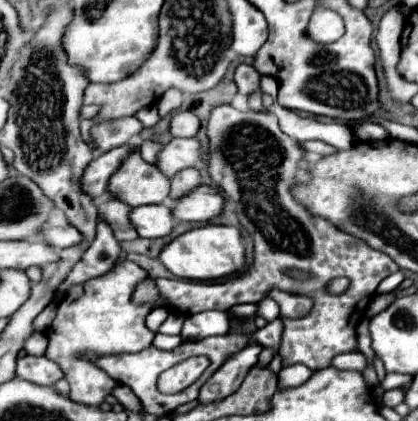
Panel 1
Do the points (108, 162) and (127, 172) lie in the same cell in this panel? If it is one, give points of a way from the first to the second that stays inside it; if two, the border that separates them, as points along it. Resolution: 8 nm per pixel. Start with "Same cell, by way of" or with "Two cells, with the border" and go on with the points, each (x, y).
Two cells, with the border (106, 196), (105, 192), (110, 177), (118, 170), (118, 167), (122, 164), (122, 161), (126, 158), (126, 155), (131, 154), (133, 150), (138, 150)

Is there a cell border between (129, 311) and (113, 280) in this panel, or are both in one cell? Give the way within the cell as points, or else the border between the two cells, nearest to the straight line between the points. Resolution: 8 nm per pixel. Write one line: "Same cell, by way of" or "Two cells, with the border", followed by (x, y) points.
Same cell, by way of (113, 309)

